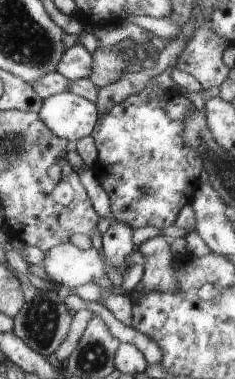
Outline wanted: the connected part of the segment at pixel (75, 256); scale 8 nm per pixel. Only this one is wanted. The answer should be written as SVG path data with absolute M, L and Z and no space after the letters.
M69 241L51 248L40 266L49 276L51 285L63 285L74 290L77 286L93 284L101 278L106 280L104 255L99 252L101 250L94 246L82 250Z

